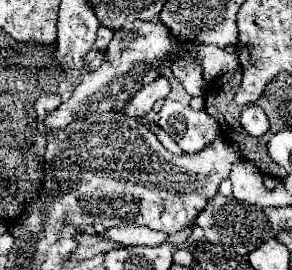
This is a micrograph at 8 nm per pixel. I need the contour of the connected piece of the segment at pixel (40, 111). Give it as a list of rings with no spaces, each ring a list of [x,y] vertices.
[[[43,93],[41,97],[37,97],[35,111],[37,111],[37,129],[39,129],[41,135],[47,133],[47,129],[45,129],[45,117],[47,117],[47,113],[53,113],[59,105],[61,105],[61,97],[59,95],[45,95]]]

